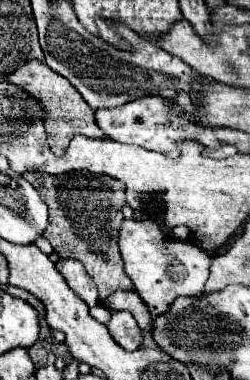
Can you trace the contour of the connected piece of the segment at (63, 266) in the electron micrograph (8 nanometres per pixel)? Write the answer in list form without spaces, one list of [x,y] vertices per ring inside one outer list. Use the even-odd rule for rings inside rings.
[[[68,258],[68,260],[58,260],[56,262],[58,272],[66,278],[66,282],[70,284],[70,288],[74,288],[74,292],[92,308],[98,304],[98,292],[96,286],[92,282],[92,278],[86,274],[86,268],[80,260]]]

